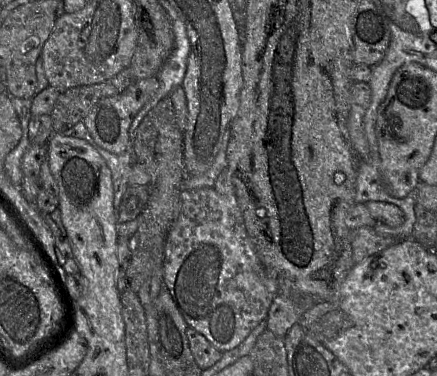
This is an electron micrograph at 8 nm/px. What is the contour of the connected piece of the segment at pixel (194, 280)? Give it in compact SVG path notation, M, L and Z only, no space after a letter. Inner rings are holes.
M214 187L180 191L180 211L165 243L163 282L188 326L202 334L221 352L240 345L267 318L278 293L277 280L263 267L246 231L236 195L219 194Z

